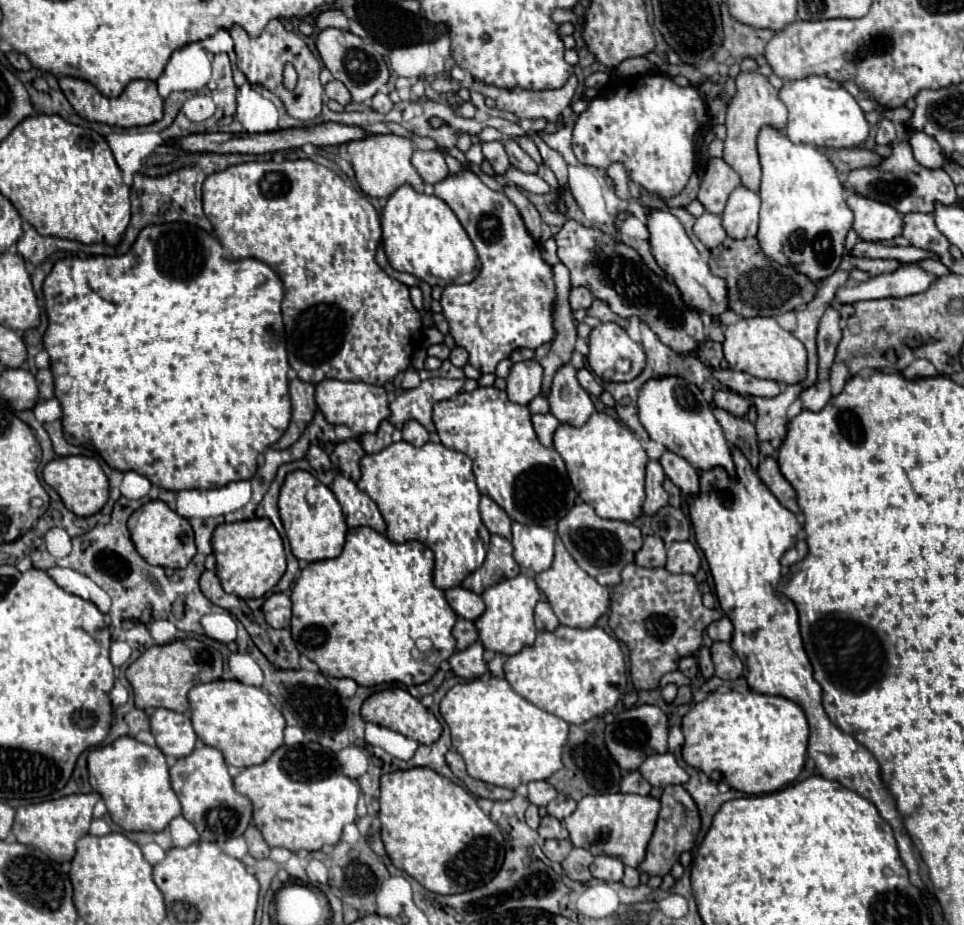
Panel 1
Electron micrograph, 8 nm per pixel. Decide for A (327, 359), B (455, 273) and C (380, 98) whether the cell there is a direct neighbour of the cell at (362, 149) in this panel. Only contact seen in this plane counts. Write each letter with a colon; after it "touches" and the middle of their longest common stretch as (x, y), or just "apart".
A: touches (361, 191)
B: touches (410, 186)
C: apart

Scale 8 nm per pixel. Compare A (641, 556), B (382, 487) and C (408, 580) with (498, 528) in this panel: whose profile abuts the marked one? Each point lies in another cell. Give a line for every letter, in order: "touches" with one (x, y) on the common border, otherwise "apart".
A: apart
B: touches (481, 518)
C: apart

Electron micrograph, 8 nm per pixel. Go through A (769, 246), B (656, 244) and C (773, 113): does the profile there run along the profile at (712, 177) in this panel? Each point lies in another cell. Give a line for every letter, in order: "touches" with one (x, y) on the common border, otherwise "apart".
A: apart
B: apart
C: touches (733, 168)

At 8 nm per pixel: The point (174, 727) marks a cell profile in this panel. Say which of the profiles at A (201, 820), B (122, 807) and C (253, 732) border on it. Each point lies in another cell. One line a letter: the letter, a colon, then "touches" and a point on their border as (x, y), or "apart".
A: touches (182, 756)
B: touches (162, 752)
C: touches (192, 725)

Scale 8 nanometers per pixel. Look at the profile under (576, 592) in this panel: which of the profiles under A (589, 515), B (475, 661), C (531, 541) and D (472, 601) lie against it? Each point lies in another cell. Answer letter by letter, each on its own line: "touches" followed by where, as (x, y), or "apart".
A: touches (580, 566)
B: apart
C: touches (552, 561)
D: apart

